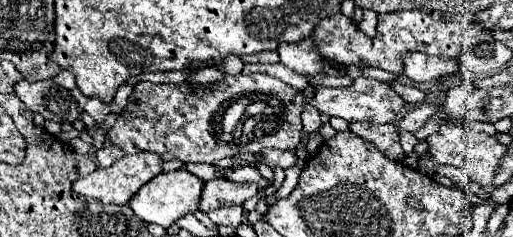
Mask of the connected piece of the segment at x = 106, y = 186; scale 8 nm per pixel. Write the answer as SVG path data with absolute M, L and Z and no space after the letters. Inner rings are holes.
M134 153L134 155L124 155L122 159L118 159L112 167L102 169L98 167L94 173L78 179L72 183L72 191L76 191L78 195L84 197L92 197L98 199L102 203L114 203L114 205L128 205L128 201L134 197L134 193L138 193L138 189L142 185L146 185L152 177L156 177L162 171L162 159L156 153Z

